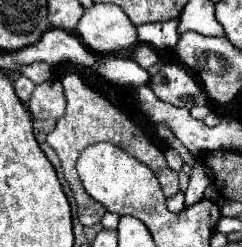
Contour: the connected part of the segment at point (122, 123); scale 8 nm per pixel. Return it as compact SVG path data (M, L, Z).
M71 72L63 74L63 76L61 76L61 84L63 84L63 88L65 88L67 112L65 112L65 116L63 116L61 120L57 120L57 126L47 134L47 142L49 142L49 146L55 150L57 158L61 160L63 176L65 176L65 180L67 180L67 184L69 184L73 196L75 196L75 202L77 202L77 216L79 216L79 222L81 222L83 226L93 226L93 224L97 224L97 222L103 218L103 214L107 212L97 200L93 200L93 198L85 192L85 188L83 188L83 184L81 184L77 172L73 170L75 160L79 158L79 154L83 152L83 148L87 148L89 144L95 144L95 142L111 142L111 144L119 146L121 150L125 150L127 154L135 156L137 160L141 160L143 164L147 164L147 166L155 172L155 176L159 178L159 184L161 184L165 196L173 196L173 194L179 190L177 172L167 166L165 156L163 156L163 150L157 148L157 146L145 136L145 132L129 120L127 114L123 114L123 112L121 112L119 108L115 108L109 100L105 100L103 96L99 96L97 92L93 92L89 86L85 86L85 82L83 82L77 74L71 74Z

